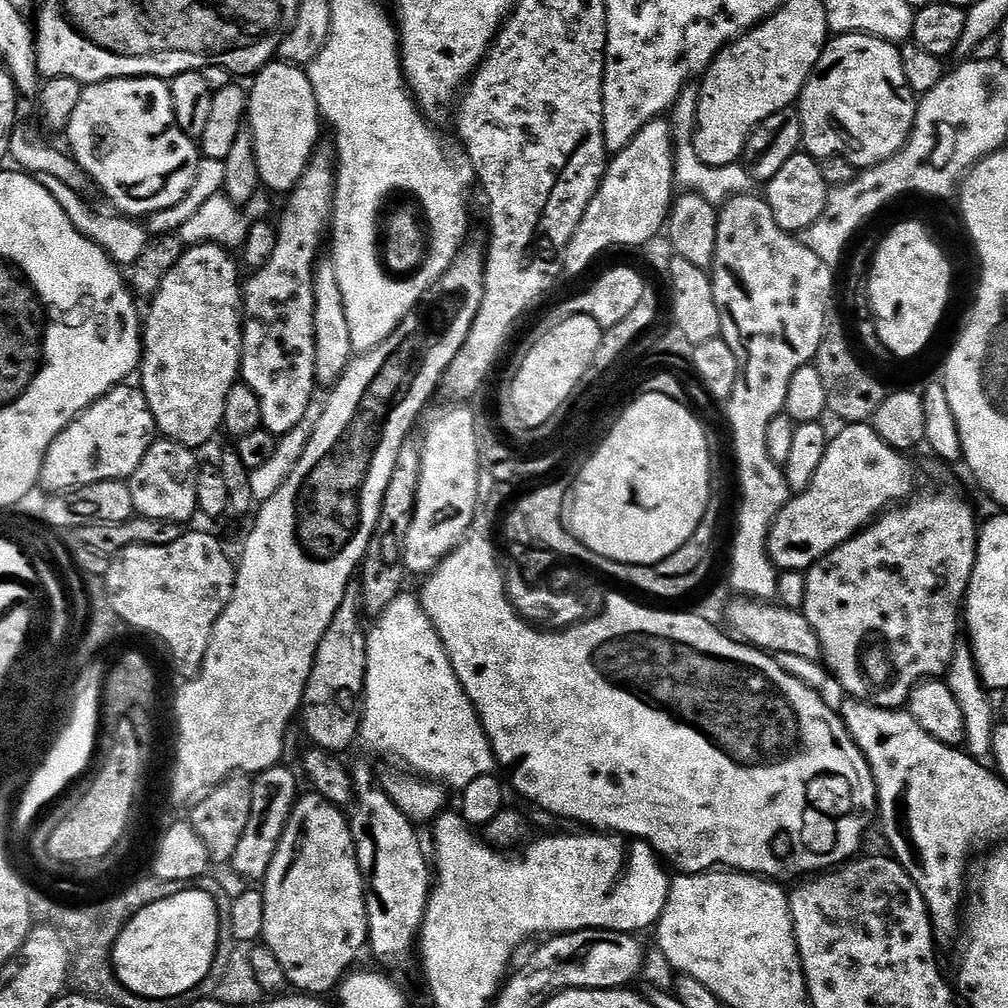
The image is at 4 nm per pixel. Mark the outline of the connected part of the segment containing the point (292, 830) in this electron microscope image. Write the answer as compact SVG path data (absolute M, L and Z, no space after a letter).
M315 794L301 795L292 808L292 817L286 826L284 836L280 839L278 850L274 854L274 862L270 862L270 870L262 881L262 891L266 902L266 922L264 923L263 947L276 952L278 962L282 962L282 970L286 970L286 978L293 989L304 994L325 994L337 987L340 981L348 975L352 964L360 956L360 951L365 951L368 942L368 911L366 910L366 898L364 897L365 883L362 870L358 866L356 857L356 843L352 837L352 825L349 817L339 808L335 808L329 800L324 800Z

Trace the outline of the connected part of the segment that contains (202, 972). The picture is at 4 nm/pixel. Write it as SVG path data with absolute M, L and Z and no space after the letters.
M197 886L165 894L158 902L134 913L117 936L116 945L112 948L112 966L116 969L116 977L122 986L147 1000L166 1000L185 995L199 986L206 974L210 974L219 945L219 926L219 910L215 898Z

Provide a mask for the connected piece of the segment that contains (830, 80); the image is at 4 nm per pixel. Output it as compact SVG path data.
M846 32L837 35L835 38L829 39L828 45L824 48L824 53L818 58L818 62L806 82L806 86L800 91L798 111L802 122L803 151L818 161L841 156L850 161L858 170L872 168L875 164L881 164L884 160L890 159L894 153L899 152L908 143L908 135L916 124L917 103L917 93L913 92L911 86L906 82L906 70L902 70L900 48L893 41L880 40L877 36L868 36L865 32Z

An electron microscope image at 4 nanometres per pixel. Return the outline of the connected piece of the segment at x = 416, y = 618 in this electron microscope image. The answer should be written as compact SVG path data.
M405 590L401 592L398 598L394 598L394 602L390 602L390 606L386 606L384 613L381 616L375 617L373 624L376 625L373 628L371 625L368 632L368 669L366 670L366 678L364 679L364 717L360 720L359 739L362 741L362 744L364 740L365 746L370 751L377 752L378 755L385 756L388 760L397 760L400 763L397 765L401 769L407 770L417 777L442 784L448 790L453 790L452 788L462 790L466 786L470 786L470 782L474 782L474 778L493 775L498 768L496 756L492 753L492 744L489 742L486 730L478 718L476 708L470 702L470 698L466 694L462 682L458 682L458 674L454 674L454 666L446 654L444 644L440 640L438 633L434 630L434 626L426 614L426 610L420 604L419 595L412 593L411 596L410 592Z

